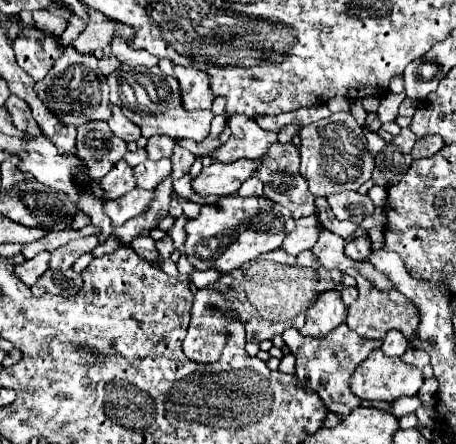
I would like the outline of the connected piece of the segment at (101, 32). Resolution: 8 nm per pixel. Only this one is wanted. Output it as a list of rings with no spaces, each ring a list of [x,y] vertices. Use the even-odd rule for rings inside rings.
[[[105,20],[99,24],[89,22],[87,28],[79,34],[77,40],[73,40],[71,44],[79,50],[79,52],[95,52],[95,50],[105,50],[111,46],[117,26],[121,26],[121,22],[115,20]]]

